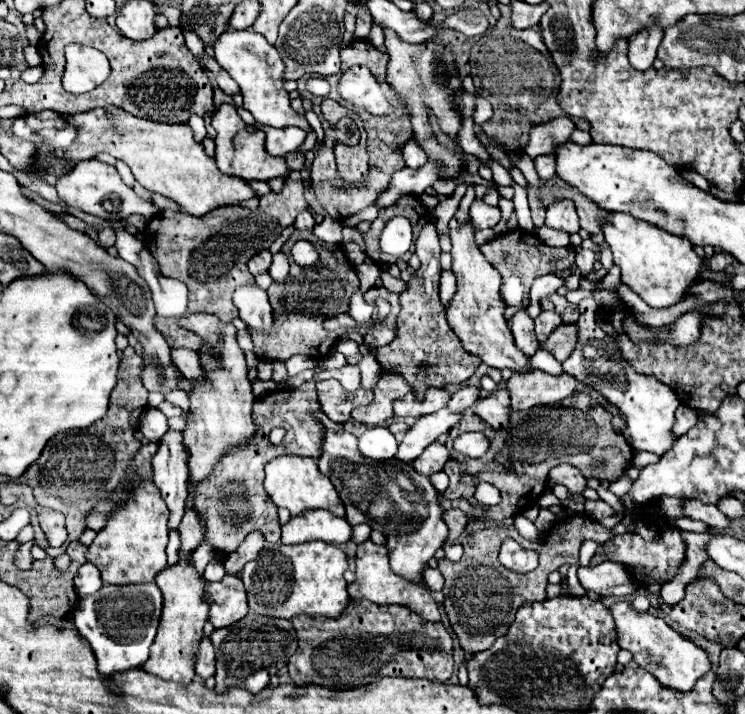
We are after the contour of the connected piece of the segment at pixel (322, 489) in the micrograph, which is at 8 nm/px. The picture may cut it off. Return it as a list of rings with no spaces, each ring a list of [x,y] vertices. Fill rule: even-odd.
[[[278,456],[266,464],[266,492],[278,508],[288,508],[292,516],[306,510],[330,510],[336,516],[346,516],[346,508],[332,486],[332,482],[320,472],[316,460],[302,456]]]

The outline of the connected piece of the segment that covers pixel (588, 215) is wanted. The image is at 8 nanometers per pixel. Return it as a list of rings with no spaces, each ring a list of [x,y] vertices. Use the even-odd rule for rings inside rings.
[[[576,188],[558,190],[558,192],[556,192],[556,198],[570,198],[570,200],[574,200],[576,210],[578,210],[578,216],[580,216],[580,226],[590,232],[590,238],[592,238],[596,244],[604,244],[604,234],[602,234],[600,220],[608,220],[610,212],[598,208],[592,200],[588,200],[586,196],[582,196]]]

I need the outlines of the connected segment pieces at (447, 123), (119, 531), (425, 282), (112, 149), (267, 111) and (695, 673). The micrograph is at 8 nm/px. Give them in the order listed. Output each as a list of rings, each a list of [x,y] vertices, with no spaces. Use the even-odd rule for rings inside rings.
[[[386,32],[386,48],[388,48],[388,56],[390,56],[386,80],[388,80],[388,84],[394,86],[394,90],[400,94],[400,98],[406,100],[418,144],[426,150],[430,160],[440,160],[448,168],[448,178],[456,176],[460,172],[460,160],[456,160],[456,156],[452,156],[452,152],[446,152],[446,148],[436,142],[434,132],[428,126],[428,114],[426,114],[426,110],[432,108],[434,114],[438,116],[444,132],[448,132],[448,136],[458,134],[460,116],[454,110],[452,96],[462,86],[462,80],[458,78],[452,52],[440,44],[404,44],[404,40],[400,40],[400,36],[396,36],[396,32]]]
[[[144,480],[140,484],[140,488],[136,490],[134,498],[130,498],[124,508],[118,508],[112,514],[106,528],[102,528],[98,532],[96,540],[88,548],[86,558],[88,558],[88,562],[96,564],[96,568],[100,568],[102,580],[106,584],[146,584],[146,582],[152,582],[156,572],[166,568],[166,544],[168,544],[168,508],[166,508],[162,496],[158,494],[158,488],[152,484],[152,480]]]
[[[428,222],[416,240],[416,254],[422,266],[408,280],[408,288],[400,294],[402,310],[398,314],[398,334],[392,344],[378,348],[378,362],[386,372],[400,372],[412,386],[418,398],[424,396],[424,390],[430,386],[446,386],[466,382],[478,364],[482,362],[474,354],[466,352],[446,322],[444,308],[438,298],[438,280],[440,280],[440,242],[432,222]],[[420,364],[430,364],[428,370],[420,370]]]
[[[116,106],[96,108],[90,112],[74,114],[68,120],[76,124],[78,138],[68,148],[68,156],[64,160],[46,160],[46,152],[38,152],[38,168],[42,174],[50,178],[60,178],[66,174],[78,160],[90,160],[98,152],[108,152],[118,160],[126,162],[134,174],[134,178],[152,192],[158,192],[176,204],[180,204],[182,212],[192,216],[204,216],[206,212],[218,206],[240,204],[248,198],[254,198],[256,192],[244,178],[222,174],[216,166],[216,160],[204,152],[202,142],[194,138],[190,124],[165,124],[142,120],[128,112],[122,112]]]
[[[228,30],[220,40],[214,44],[214,56],[216,62],[236,80],[236,84],[242,90],[244,96],[244,108],[256,118],[258,124],[274,126],[274,128],[286,128],[286,126],[298,126],[306,132],[310,132],[310,124],[304,116],[298,116],[290,108],[290,96],[284,88],[284,62],[278,54],[278,50],[264,40],[264,36],[256,34],[254,30]]]
[[[616,602],[610,608],[614,622],[616,622],[616,632],[618,632],[618,644],[620,648],[626,648],[632,652],[634,660],[638,666],[648,670],[662,686],[678,690],[678,692],[692,692],[696,680],[704,676],[710,668],[712,662],[708,658],[708,652],[696,646],[692,640],[670,628],[664,618],[652,616],[652,614],[640,614],[630,608],[628,602]]]

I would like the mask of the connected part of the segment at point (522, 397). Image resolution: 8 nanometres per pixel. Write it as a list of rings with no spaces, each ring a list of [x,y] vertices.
[[[534,370],[534,372],[524,372],[524,374],[512,374],[512,378],[506,382],[506,388],[510,390],[510,396],[512,396],[512,408],[526,410],[536,404],[556,404],[564,400],[576,390],[576,378],[568,376],[566,372],[562,372],[560,376],[552,376],[544,370]]]

